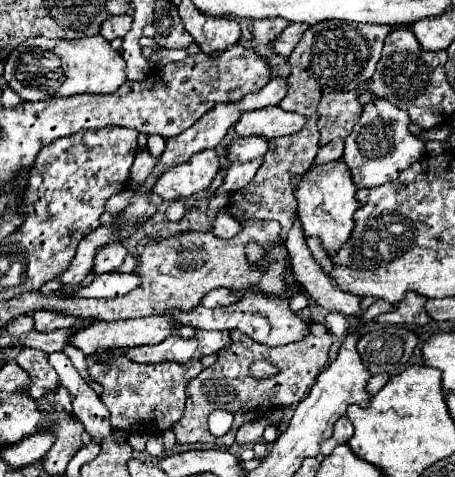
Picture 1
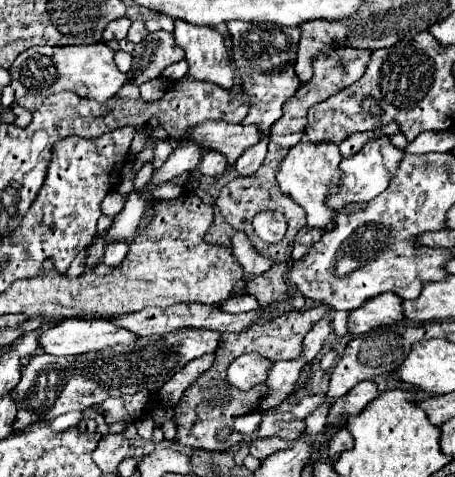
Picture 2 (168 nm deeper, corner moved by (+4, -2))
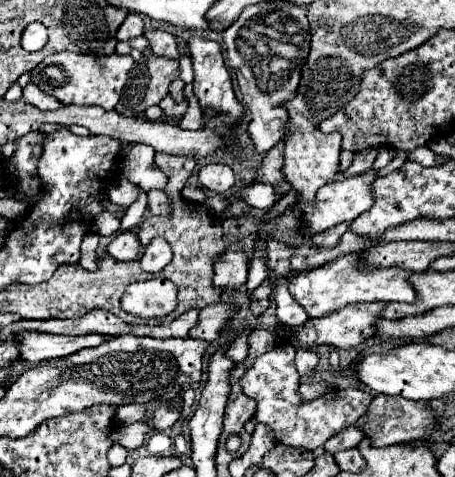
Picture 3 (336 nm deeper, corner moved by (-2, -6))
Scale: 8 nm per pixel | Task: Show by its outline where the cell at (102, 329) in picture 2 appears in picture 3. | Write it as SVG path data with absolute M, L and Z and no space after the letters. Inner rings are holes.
M23 332L21 334L21 358L29 362L43 362L51 358L63 358L81 348L99 346L109 340L103 334L83 334L83 336L55 336L41 332Z

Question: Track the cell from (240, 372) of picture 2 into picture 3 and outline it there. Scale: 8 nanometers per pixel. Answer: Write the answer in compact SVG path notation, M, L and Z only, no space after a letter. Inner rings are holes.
M289 344L259 356L253 362L253 366L247 368L247 372L243 374L241 386L249 398L257 400L255 420L271 426L271 430L277 432L277 442L287 444L287 446L305 448L305 450L315 450L317 446L323 446L341 428L355 424L359 416L367 412L367 406L373 400L373 396L369 396L363 390L355 390L355 388L345 388L345 390L335 388L327 392L327 398L319 398L313 402L301 402L297 394L299 376L297 376L293 358L295 358L295 348Z

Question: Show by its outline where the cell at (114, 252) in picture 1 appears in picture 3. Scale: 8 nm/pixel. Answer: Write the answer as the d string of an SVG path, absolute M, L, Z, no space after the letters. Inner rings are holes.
M121 232L119 236L113 238L113 242L107 246L107 252L119 260L119 262L131 262L139 258L141 244L137 240L137 234L133 232Z

